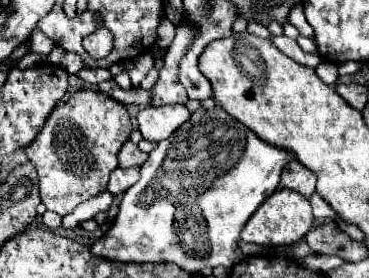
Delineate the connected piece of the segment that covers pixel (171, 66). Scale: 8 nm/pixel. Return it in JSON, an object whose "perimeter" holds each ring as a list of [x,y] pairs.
{"perimeter":[[[180,23],[176,27],[176,39],[172,41],[172,45],[168,47],[168,51],[164,55],[164,67],[160,69],[158,81],[148,91],[154,107],[188,101],[184,87],[178,85],[178,59],[182,59],[192,37],[194,37],[194,31],[190,31],[190,27],[186,27],[186,23]]]}

